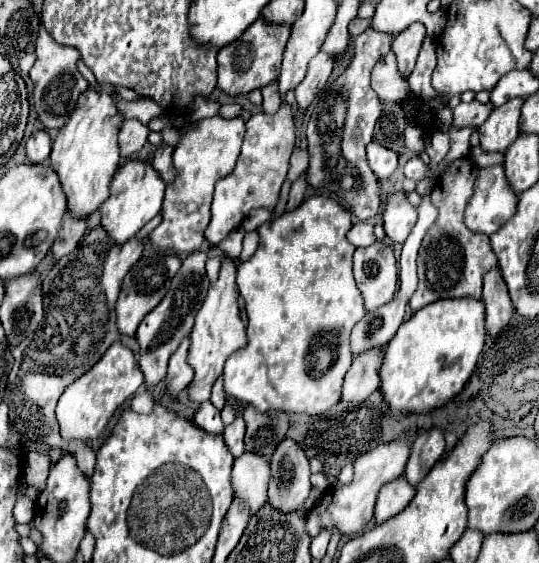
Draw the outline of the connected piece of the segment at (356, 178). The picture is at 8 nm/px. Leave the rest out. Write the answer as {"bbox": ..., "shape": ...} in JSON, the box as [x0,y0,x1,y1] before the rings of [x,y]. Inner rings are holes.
{"bbox":[307,27,395,221],"shape":[[[369,27],[365,33],[361,33],[355,43],[353,43],[353,59],[349,63],[349,67],[325,89],[321,91],[315,111],[307,123],[307,143],[309,143],[309,153],[311,153],[311,161],[309,161],[309,185],[311,187],[321,187],[327,189],[335,199],[339,199],[347,209],[353,211],[353,215],[359,221],[369,221],[373,219],[383,205],[383,193],[381,193],[381,185],[379,181],[373,177],[373,171],[367,163],[365,157],[365,147],[367,143],[373,139],[373,127],[381,115],[381,101],[377,97],[377,93],[371,89],[369,85],[369,75],[373,65],[391,51],[391,41],[395,35],[385,35],[379,31],[373,31],[373,27]]]}

